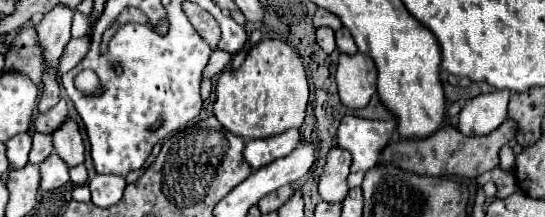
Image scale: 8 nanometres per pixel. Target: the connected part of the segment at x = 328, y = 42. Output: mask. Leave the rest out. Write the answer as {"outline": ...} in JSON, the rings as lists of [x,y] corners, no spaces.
{"outline":[[[319,27],[317,29],[317,45],[327,53],[331,55],[335,51],[335,33],[329,29],[329,27]]]}

